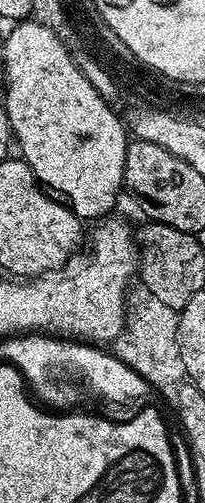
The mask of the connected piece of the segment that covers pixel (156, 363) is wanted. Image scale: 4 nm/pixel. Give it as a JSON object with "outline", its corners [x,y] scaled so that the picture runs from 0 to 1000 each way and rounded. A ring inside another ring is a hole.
{"outline":[[[693,567],[624,577],[605,660],[595,672],[551,682],[551,700],[707,753],[732,771],[820,789],[863,783],[907,759],[912,740],[878,710],[868,616],[810,608]]]}

